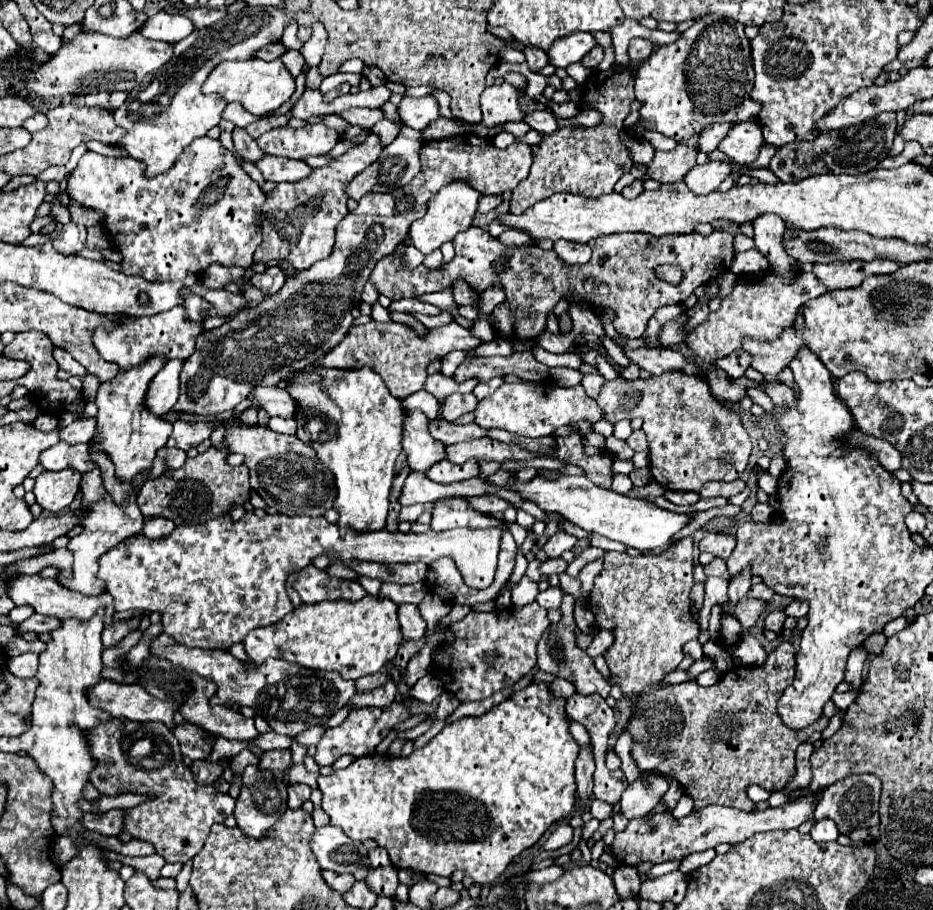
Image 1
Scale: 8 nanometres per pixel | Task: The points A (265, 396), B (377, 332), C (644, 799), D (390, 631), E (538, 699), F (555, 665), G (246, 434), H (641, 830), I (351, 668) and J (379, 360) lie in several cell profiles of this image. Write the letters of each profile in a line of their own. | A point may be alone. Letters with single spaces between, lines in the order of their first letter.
A
B J
C
D I
E
F
G
H

